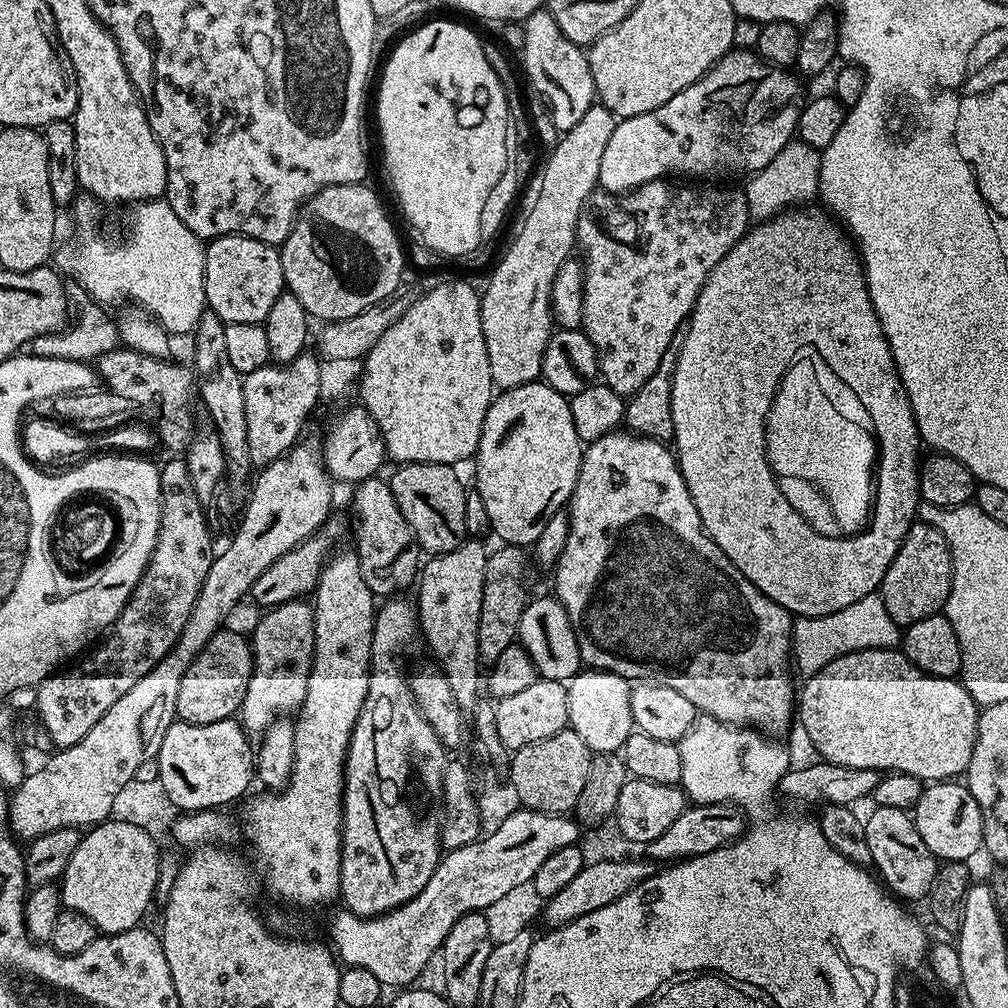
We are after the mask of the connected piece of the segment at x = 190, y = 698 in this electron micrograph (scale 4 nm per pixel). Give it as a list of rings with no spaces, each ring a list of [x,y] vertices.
[[[219,630],[206,642],[178,686],[176,715],[186,724],[209,724],[235,717],[252,677],[252,646],[247,635]]]

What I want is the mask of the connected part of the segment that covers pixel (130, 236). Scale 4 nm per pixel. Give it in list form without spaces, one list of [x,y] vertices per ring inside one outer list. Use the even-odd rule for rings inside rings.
[[[77,199],[75,208],[76,224],[84,229],[73,244],[55,249],[55,267],[65,277],[73,276],[97,304],[111,306],[115,300],[128,300],[124,302],[145,308],[173,337],[194,333],[206,311],[205,245],[174,214],[167,199],[139,201],[131,209],[132,221],[124,240],[107,240],[98,229],[92,228],[102,211],[95,199]]]

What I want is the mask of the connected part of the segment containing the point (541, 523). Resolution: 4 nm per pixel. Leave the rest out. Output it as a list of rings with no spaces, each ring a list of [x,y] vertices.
[[[533,382],[503,389],[499,394],[493,395],[492,405],[486,410],[486,422],[482,422],[482,434],[476,447],[474,465],[476,464],[476,484],[474,490],[482,498],[482,503],[486,505],[488,515],[488,527],[494,533],[501,536],[503,543],[508,546],[532,546],[535,545],[538,534],[546,527],[546,522],[554,518],[554,514],[561,511],[571,501],[572,491],[578,482],[578,470],[584,457],[582,441],[578,438],[578,430],[574,430],[574,414],[570,414],[568,405],[569,397],[563,396],[558,390],[554,390],[550,385],[543,382]]]

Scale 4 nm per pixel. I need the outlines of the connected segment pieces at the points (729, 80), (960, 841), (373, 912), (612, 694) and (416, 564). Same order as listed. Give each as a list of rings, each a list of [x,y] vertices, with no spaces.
[[[733,49],[727,52],[701,80],[694,82],[690,86],[686,86],[686,90],[674,94],[674,98],[670,98],[670,102],[662,102],[662,106],[658,106],[658,110],[647,112],[646,114],[638,114],[637,116],[626,116],[617,123],[616,129],[610,135],[610,142],[607,143],[606,150],[603,151],[599,187],[603,191],[613,194],[627,194],[635,189],[641,188],[643,184],[648,184],[651,180],[663,180],[665,178],[675,177],[672,176],[675,172],[681,172],[684,176],[724,176],[727,172],[746,172],[745,174],[753,174],[762,171],[775,155],[786,147],[788,142],[796,136],[796,123],[800,117],[802,99],[800,100],[799,82],[788,72],[791,71],[761,60],[759,55],[752,50]]]
[[[932,782],[918,798],[914,819],[922,842],[930,846],[940,862],[968,862],[971,856],[981,851],[984,842],[983,812],[974,795],[960,782]]]
[[[400,599],[381,603],[376,613],[368,693],[344,763],[339,899],[355,916],[381,916],[410,902],[430,882],[442,855],[442,782],[449,757],[418,710],[409,677],[400,673],[400,656],[422,636],[415,607]]]
[[[581,670],[567,681],[568,689],[568,723],[591,748],[593,753],[619,753],[626,738],[634,730],[630,714],[630,694],[632,684],[624,677],[613,672],[599,670]]]
[[[387,479],[361,480],[355,485],[352,500],[356,503],[356,545],[354,551],[358,566],[362,566],[362,578],[377,598],[392,598],[403,588],[411,589],[422,567],[422,549],[416,543],[410,522],[402,518],[398,502],[394,502],[392,485]]]

